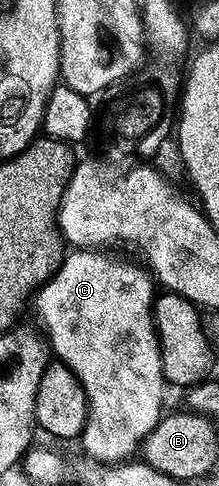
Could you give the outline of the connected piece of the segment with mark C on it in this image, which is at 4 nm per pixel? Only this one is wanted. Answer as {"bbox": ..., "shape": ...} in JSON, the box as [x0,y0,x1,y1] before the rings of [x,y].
{"bbox":[34,248,166,465],"shape":[[[77,248],[75,251],[69,252],[65,256],[64,261],[60,265],[59,271],[49,279],[45,285],[40,286],[34,297],[34,305],[36,301],[36,313],[40,316],[39,324],[42,326],[48,341],[51,342],[51,352],[63,364],[67,365],[68,370],[80,381],[80,386],[84,389],[84,394],[88,400],[88,418],[84,424],[84,432],[82,434],[82,442],[84,441],[83,452],[89,458],[102,461],[107,465],[116,462],[127,462],[133,456],[132,452],[139,450],[143,446],[144,441],[150,435],[150,431],[154,431],[154,427],[160,422],[164,405],[164,389],[166,390],[166,382],[164,380],[164,372],[162,371],[162,359],[160,358],[160,341],[156,337],[156,324],[152,322],[152,303],[154,300],[154,278],[147,268],[136,265],[128,265],[124,269],[124,273],[116,273],[116,261],[104,251],[93,251],[91,248]]]}

